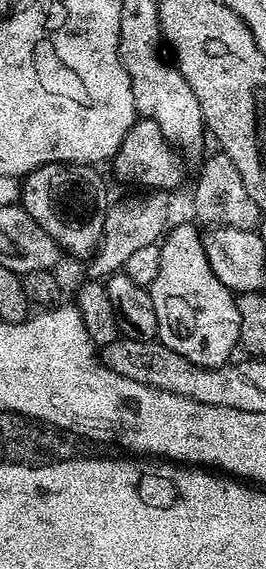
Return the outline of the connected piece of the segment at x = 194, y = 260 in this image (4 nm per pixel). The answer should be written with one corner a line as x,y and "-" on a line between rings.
177,223
164,234
159,243
161,269
157,269
157,277
149,288
153,297
153,309
157,309
157,329
159,330
157,339
163,346
185,357
185,361
193,365
222,367
234,356
231,354
239,347
241,321
237,317
235,295
228,287
221,285
221,281
217,281
217,273
209,269
209,257
205,257
203,248
203,235
201,231
198,231
200,228
190,227
187,223

